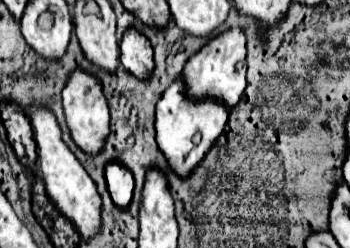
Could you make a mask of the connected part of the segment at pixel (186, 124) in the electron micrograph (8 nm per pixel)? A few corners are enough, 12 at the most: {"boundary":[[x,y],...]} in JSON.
{"boundary":[[174,80],[156,104],[156,142],[186,180],[224,134],[218,102]]}

